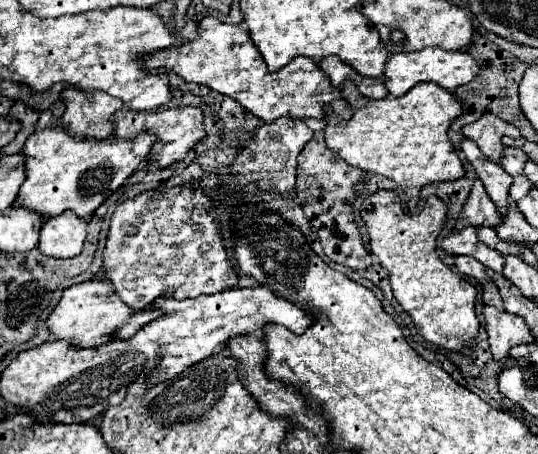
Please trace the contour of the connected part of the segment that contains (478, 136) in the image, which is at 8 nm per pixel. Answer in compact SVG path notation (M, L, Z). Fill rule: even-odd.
M490 112L486 116L482 116L482 120L476 120L474 124L468 124L462 134L470 140L474 140L478 144L478 148L482 150L482 154L500 164L502 156L504 156L504 146L502 146L502 136L510 136L510 138L520 138L518 128L514 128L512 124L504 124L504 120L498 120L496 116L490 116Z

